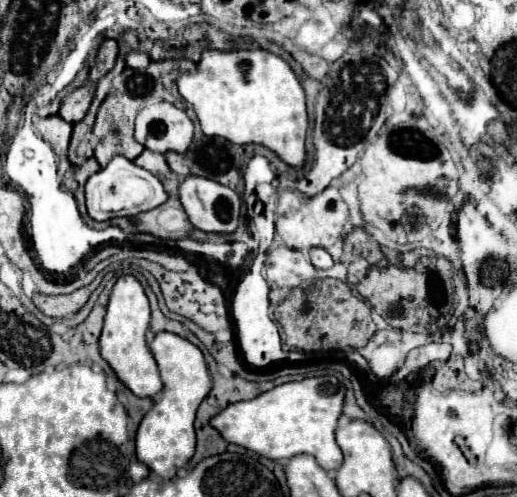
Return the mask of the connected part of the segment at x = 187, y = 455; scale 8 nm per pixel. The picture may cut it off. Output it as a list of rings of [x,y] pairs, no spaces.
[[[156,333],[150,341],[150,349],[156,357],[160,377],[164,381],[162,399],[144,415],[138,435],[136,435],[136,455],[162,479],[172,479],[178,469],[182,469],[194,455],[196,449],[196,431],[194,419],[198,405],[206,399],[212,389],[212,377],[204,361],[202,351],[188,339],[176,333]]]

